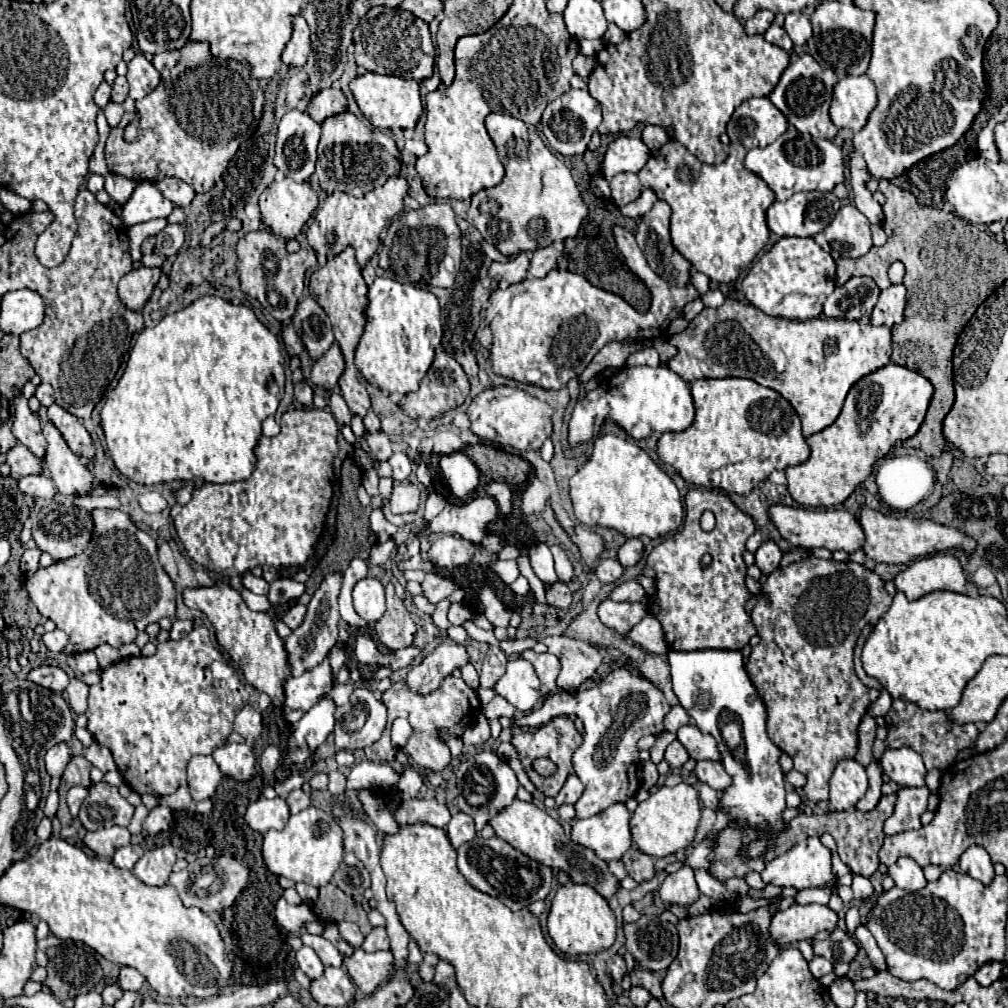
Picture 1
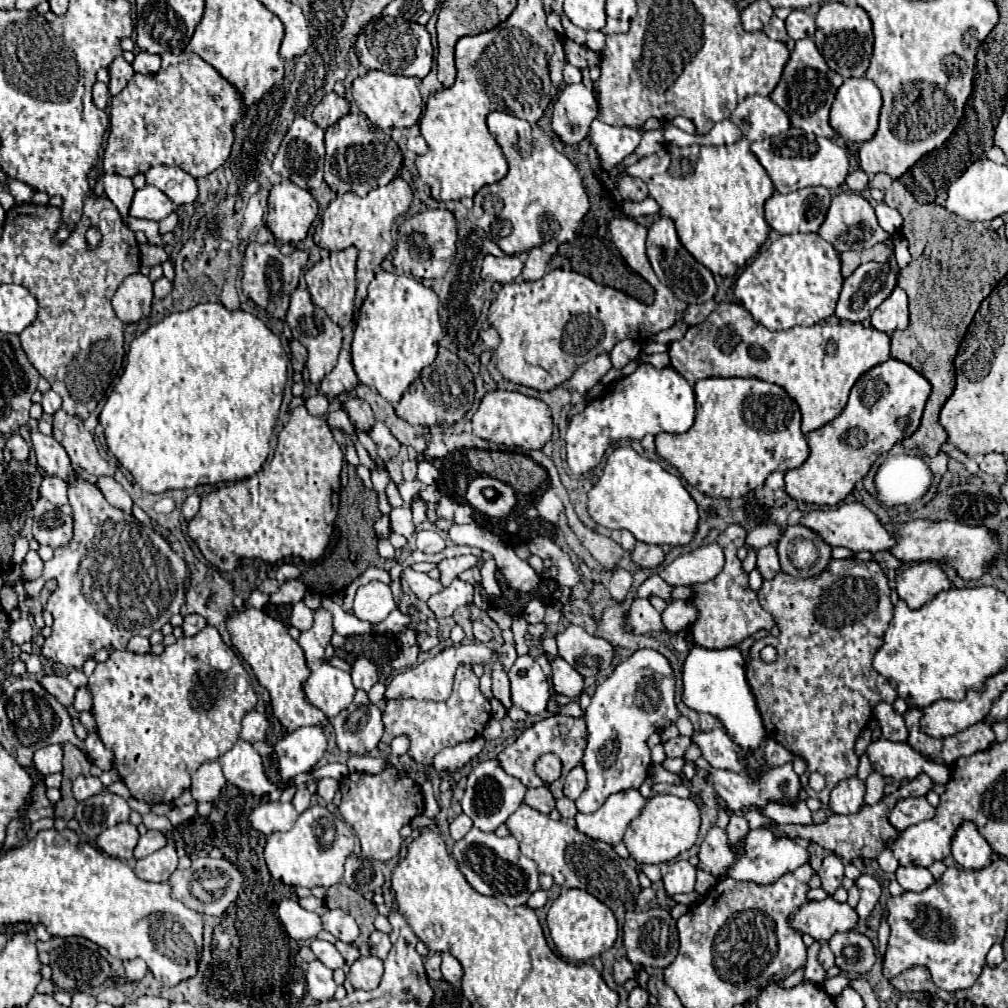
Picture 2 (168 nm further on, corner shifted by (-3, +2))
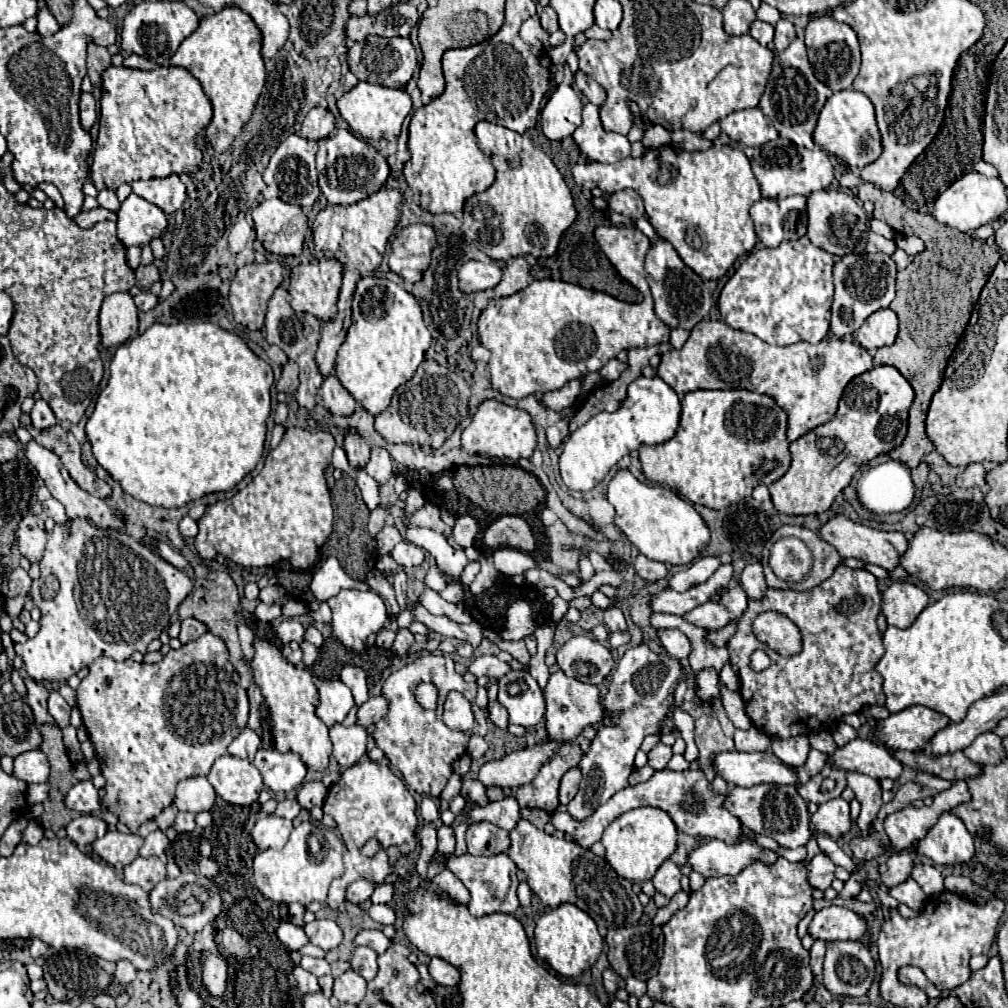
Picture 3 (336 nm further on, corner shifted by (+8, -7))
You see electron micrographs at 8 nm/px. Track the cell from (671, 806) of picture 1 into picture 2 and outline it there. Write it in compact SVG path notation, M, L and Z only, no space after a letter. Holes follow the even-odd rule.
M654 795L646 803L640 817L632 819L628 831L624 833L624 845L628 853L638 863L668 863L676 859L680 853L686 853L696 837L700 827L700 809L690 799L680 799L676 795Z

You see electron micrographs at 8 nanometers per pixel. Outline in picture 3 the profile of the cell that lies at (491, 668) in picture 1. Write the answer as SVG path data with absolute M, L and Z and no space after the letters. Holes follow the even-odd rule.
M499 700L489 702L489 718L495 726L507 728L507 708L503 708L503 704Z

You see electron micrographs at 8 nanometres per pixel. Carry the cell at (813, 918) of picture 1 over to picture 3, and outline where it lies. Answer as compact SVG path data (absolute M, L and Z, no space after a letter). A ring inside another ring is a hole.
M831 904L813 916L807 932L815 940L825 940L825 942L859 940L867 932L867 922L853 910Z

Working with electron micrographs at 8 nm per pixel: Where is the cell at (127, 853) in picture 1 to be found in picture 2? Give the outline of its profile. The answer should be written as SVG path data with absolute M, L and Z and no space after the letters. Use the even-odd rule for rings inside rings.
M148 831L146 835L140 837L136 849L134 849L134 857L136 859L142 859L158 849L162 849L166 845L166 835L162 831Z

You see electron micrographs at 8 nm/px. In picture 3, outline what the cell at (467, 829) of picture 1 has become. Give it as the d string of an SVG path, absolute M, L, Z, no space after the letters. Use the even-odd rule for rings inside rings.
M443 824L441 828L437 828L437 838L439 838L439 852L443 852L445 856L455 852L455 836L451 826Z

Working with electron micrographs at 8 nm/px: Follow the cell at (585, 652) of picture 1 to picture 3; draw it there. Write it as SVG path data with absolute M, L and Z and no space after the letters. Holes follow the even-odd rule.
M573 636L569 642L565 642L559 650L557 650L557 666L567 674L567 676L571 676L571 678L575 678L575 680L583 680L585 684L601 684L605 678L607 678L607 674L611 672L611 668L613 668L613 656L611 656L611 652L605 648L605 646L601 646L597 640L591 640L591 638L587 638L587 636Z

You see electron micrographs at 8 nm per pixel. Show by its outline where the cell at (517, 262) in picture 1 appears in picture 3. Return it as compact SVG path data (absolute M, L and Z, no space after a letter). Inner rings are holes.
M469 260L459 270L459 288L465 294L495 288L499 282L501 282L501 266L495 262L483 264L477 260Z

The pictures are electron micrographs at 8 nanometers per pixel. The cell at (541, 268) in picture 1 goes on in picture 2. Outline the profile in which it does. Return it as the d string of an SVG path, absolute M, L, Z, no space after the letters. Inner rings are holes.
M534 247L532 251L528 251L528 259L522 269L522 279L524 281L538 281L546 273L548 261L550 261L550 255L544 253L540 247Z

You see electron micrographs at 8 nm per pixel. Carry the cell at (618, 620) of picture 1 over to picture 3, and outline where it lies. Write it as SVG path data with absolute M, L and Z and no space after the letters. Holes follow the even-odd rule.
M661 628L657 630L657 638L663 644L663 648L669 652L671 658L683 660L689 656L691 652L691 644L687 640L687 636L675 628Z

